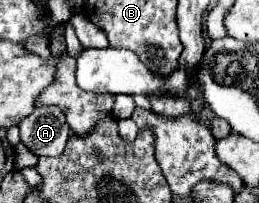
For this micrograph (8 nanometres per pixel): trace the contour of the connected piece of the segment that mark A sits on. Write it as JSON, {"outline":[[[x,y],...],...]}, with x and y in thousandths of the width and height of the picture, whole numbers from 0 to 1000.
{"outline":[[[212,522],[135,532],[127,562],[81,591],[66,621],[81,700],[135,768],[236,768],[274,670],[274,631],[251,601],[243,552],[228,552]]]}

